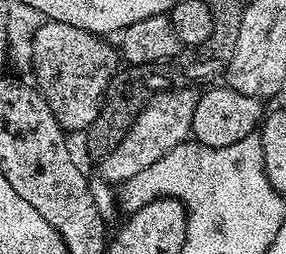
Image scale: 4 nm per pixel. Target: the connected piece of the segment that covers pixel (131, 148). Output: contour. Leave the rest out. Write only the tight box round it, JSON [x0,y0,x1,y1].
[99,87,197,183]

